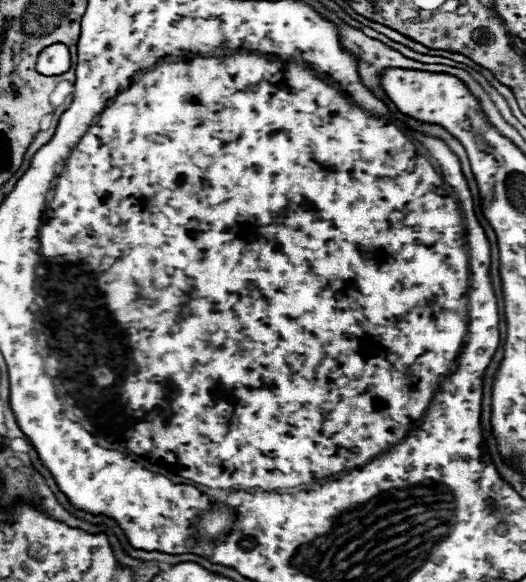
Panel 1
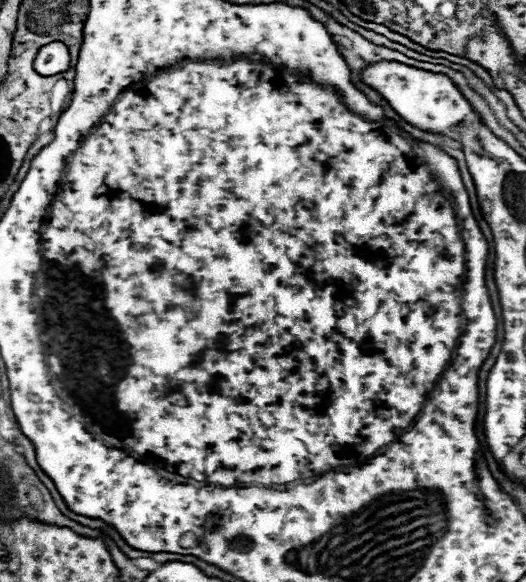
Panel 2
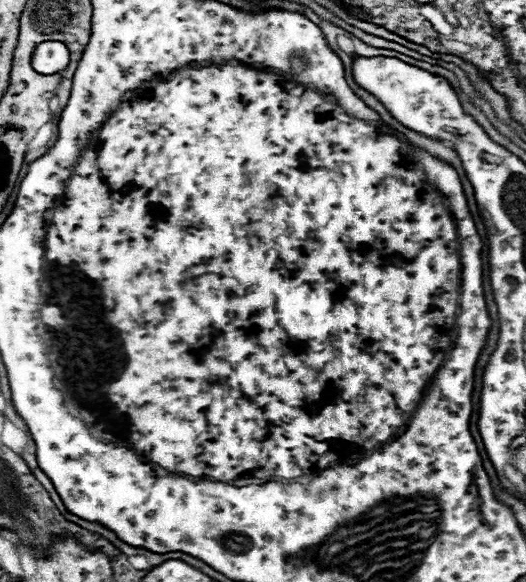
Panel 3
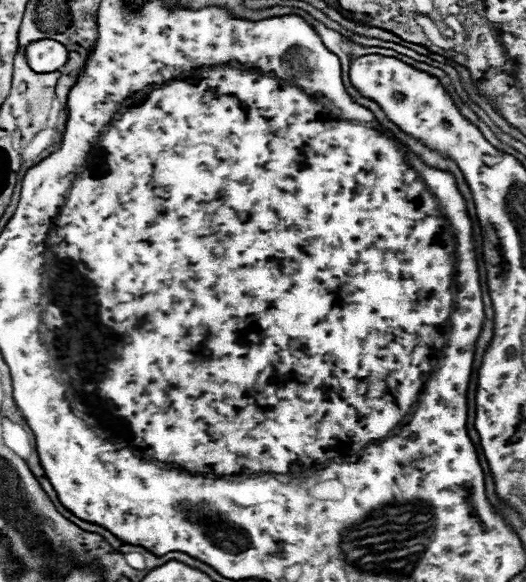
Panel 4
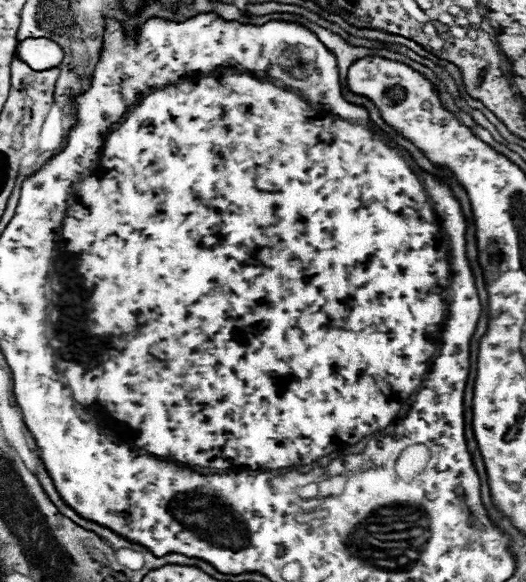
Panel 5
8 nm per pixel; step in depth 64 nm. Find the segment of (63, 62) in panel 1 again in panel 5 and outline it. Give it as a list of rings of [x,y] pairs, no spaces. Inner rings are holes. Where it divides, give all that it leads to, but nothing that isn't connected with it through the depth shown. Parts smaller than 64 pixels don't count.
[[[28,38],[18,42],[16,58],[24,60],[32,70],[48,70],[62,62],[62,48],[48,38]]]

